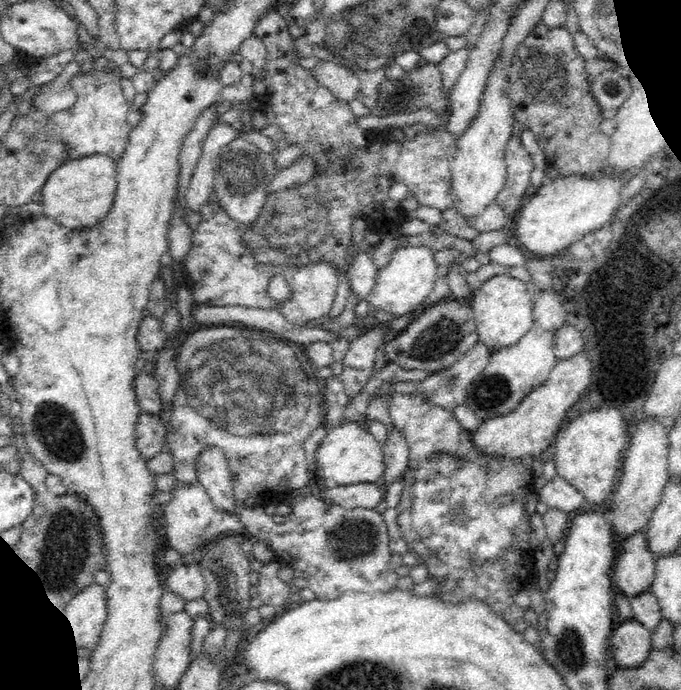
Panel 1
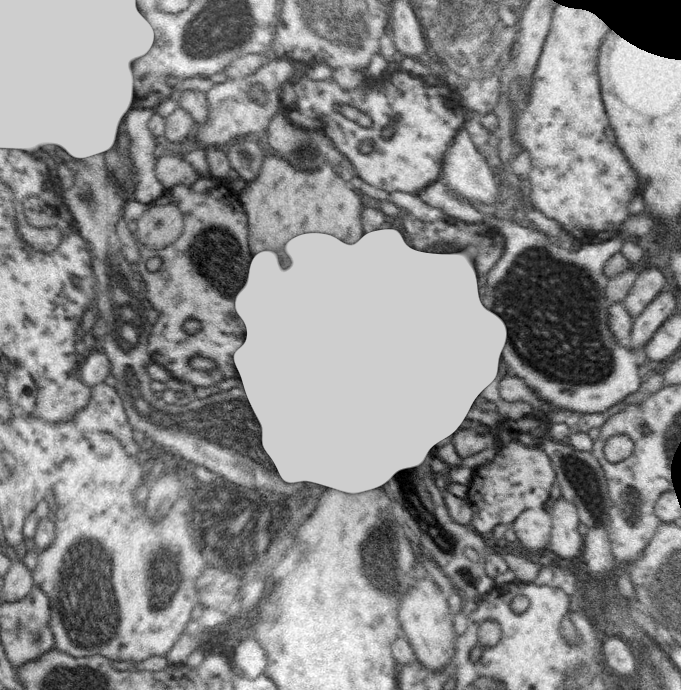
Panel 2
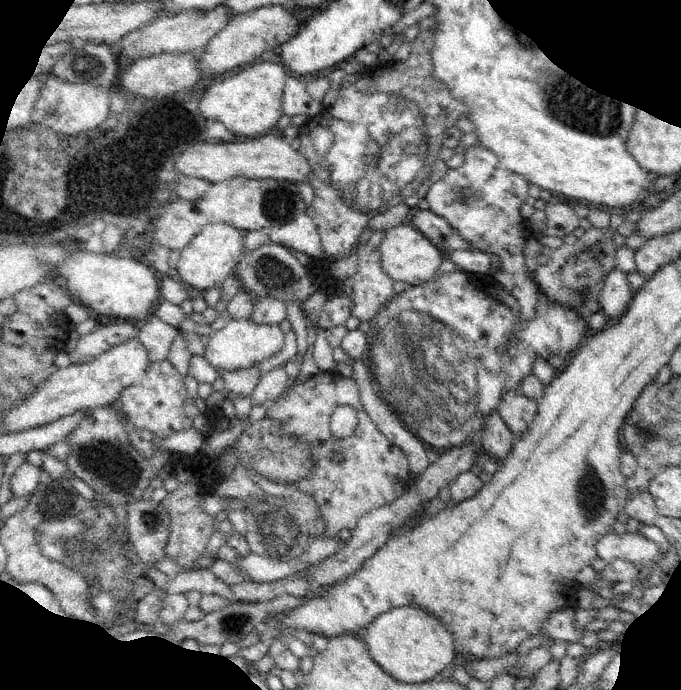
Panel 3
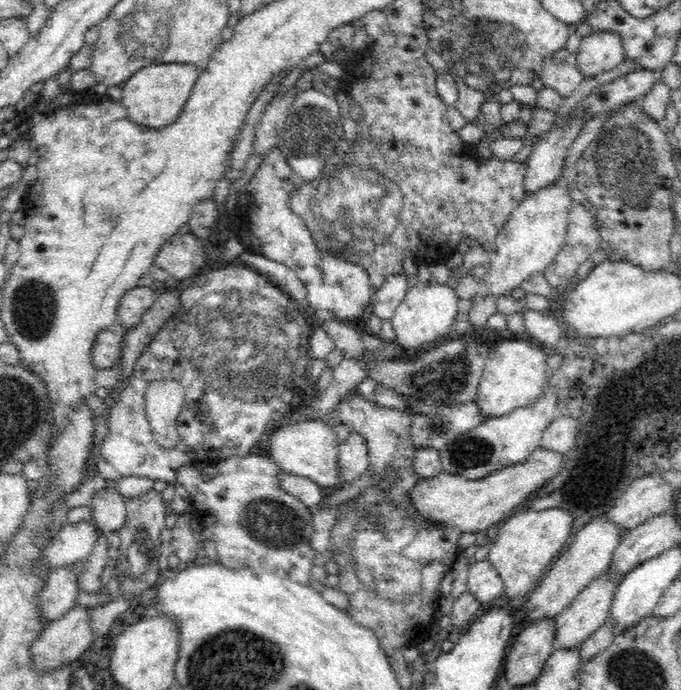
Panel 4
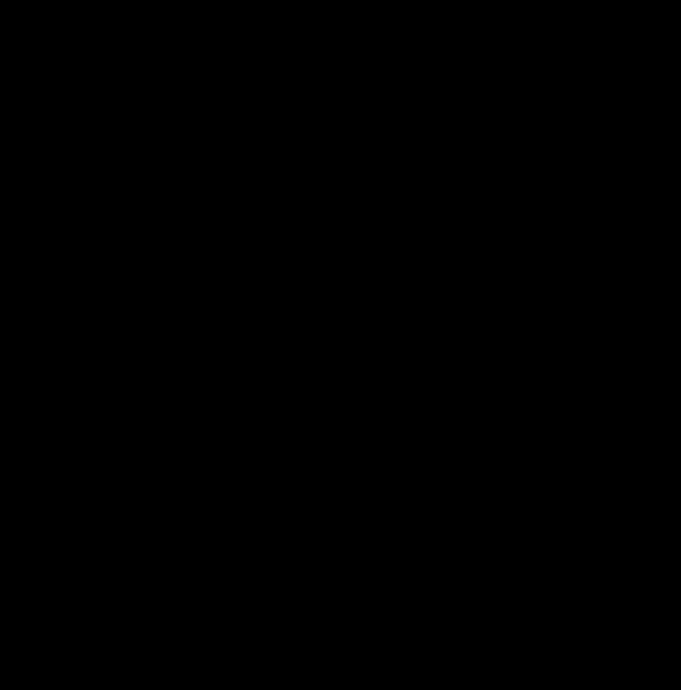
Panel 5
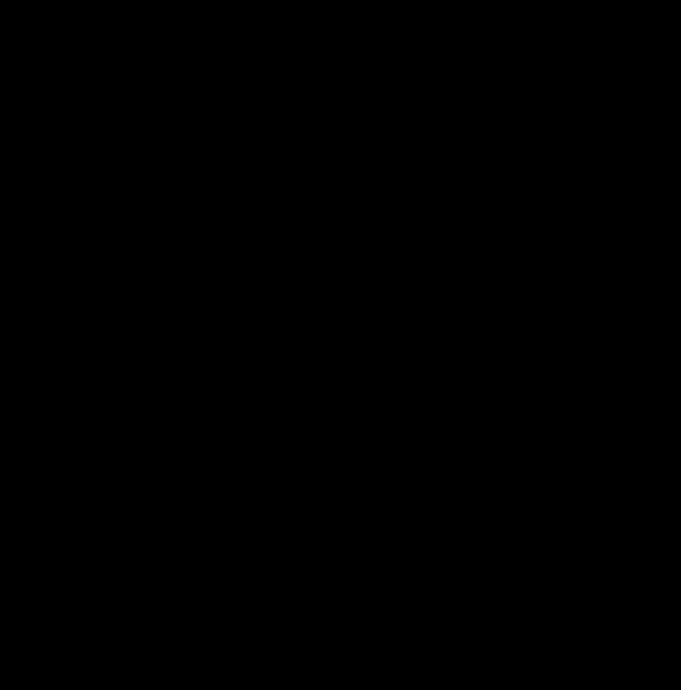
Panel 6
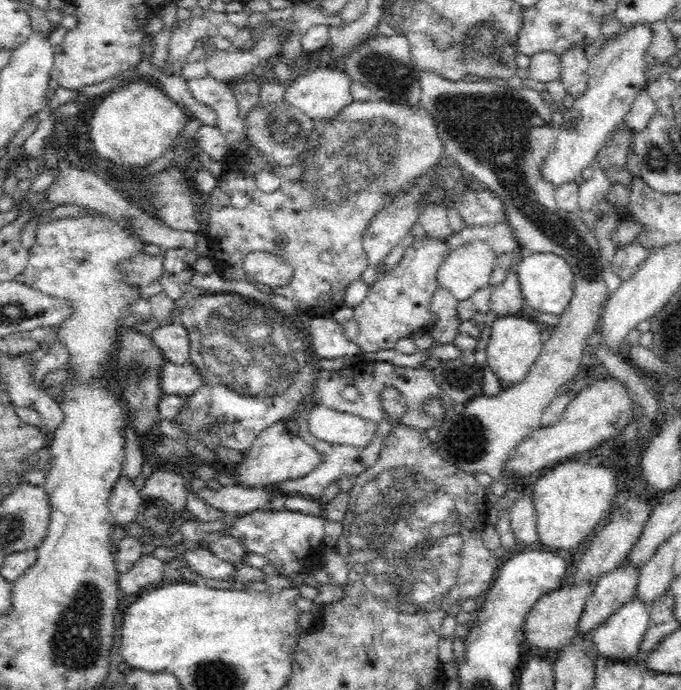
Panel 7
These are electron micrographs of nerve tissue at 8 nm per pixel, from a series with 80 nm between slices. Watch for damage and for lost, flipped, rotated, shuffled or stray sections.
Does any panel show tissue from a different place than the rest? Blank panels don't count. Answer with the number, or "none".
2

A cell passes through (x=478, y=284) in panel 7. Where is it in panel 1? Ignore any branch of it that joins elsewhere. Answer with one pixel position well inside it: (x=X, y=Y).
(x=404, y=285)

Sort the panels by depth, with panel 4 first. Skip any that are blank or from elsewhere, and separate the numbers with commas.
4, 1, 3, 7

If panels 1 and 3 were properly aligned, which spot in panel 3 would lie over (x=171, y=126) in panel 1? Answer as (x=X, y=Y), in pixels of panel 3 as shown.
(x=299, y=611)

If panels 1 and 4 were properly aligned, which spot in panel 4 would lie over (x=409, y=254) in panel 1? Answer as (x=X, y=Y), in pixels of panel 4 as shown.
(x=443, y=286)

